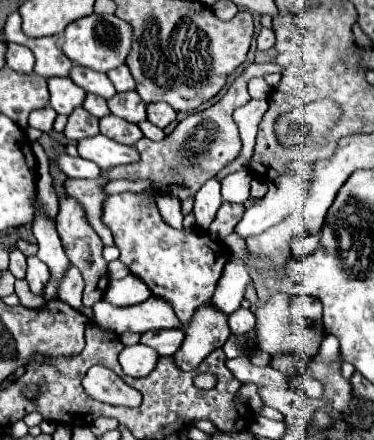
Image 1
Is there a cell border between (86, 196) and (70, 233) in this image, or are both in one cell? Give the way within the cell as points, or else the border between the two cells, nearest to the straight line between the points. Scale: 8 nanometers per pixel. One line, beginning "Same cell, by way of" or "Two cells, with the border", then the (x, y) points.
Two cells, with the border (64, 194), (69, 195), (81, 204), (85, 211), (87, 222), (99, 235), (104, 247)

